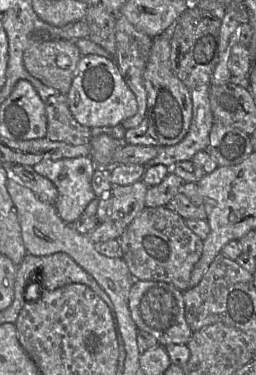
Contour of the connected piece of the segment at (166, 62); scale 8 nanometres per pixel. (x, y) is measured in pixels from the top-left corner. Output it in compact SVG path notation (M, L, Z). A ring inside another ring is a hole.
M170 33L153 39L143 80L147 92L147 108L143 121L125 132L125 144L166 147L179 143L187 134L192 119L191 90L175 75L170 61Z

